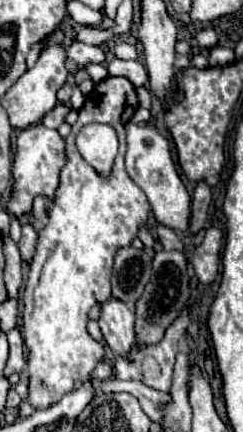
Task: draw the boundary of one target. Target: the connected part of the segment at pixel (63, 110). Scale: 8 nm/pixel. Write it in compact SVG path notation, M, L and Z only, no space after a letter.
M57 105L51 113L47 113L45 117L43 117L43 125L47 125L49 129L57 129L63 121L65 121L65 115L71 111L71 107L69 105Z

